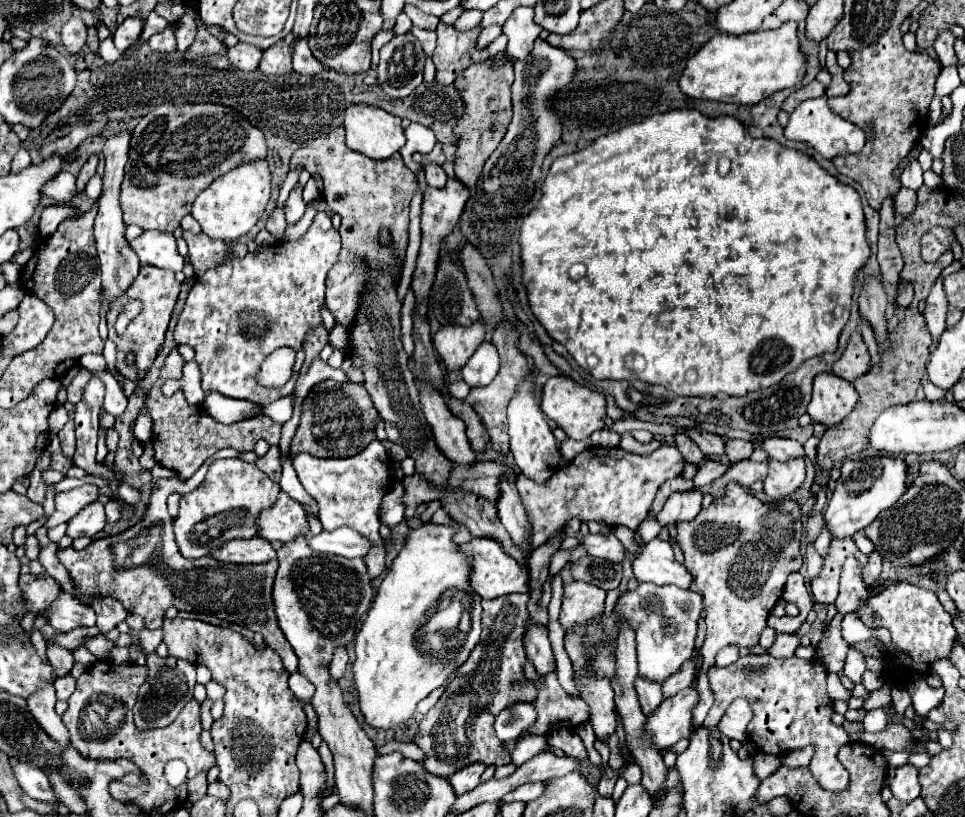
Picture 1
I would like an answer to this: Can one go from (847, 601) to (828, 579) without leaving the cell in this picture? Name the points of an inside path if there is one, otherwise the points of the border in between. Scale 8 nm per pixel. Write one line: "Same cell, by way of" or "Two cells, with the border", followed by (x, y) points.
Two cells, with the border (835, 606), (839, 594), (841, 569), (847, 557), (855, 556), (862, 562)

